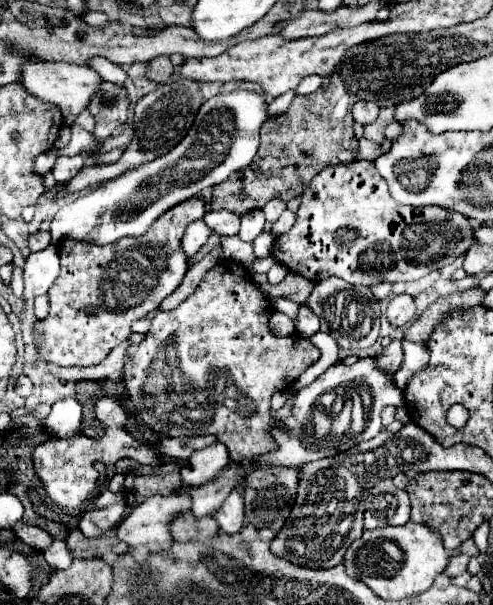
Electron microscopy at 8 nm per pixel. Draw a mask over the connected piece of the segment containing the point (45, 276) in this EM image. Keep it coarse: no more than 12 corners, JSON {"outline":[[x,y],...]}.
{"outline":[[57,246],[29,254],[23,298],[47,294],[59,274]]}

